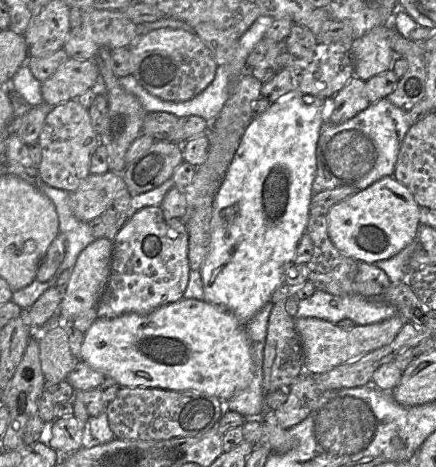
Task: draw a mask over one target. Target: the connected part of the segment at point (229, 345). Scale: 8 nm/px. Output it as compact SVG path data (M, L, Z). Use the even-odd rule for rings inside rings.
M184 297L146 315L128 313L112 319L97 318L85 333L79 361L114 379L120 387L194 391L215 396L223 402L246 389L254 373L245 324L226 308Z

